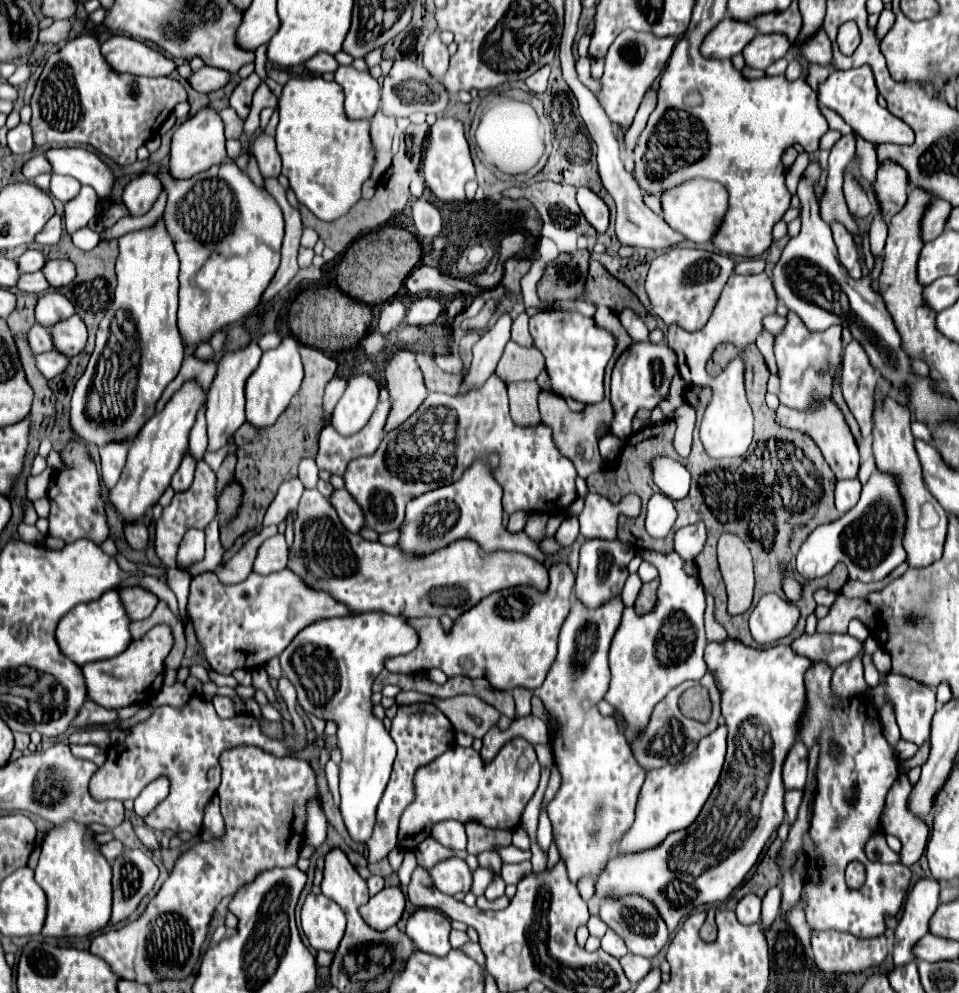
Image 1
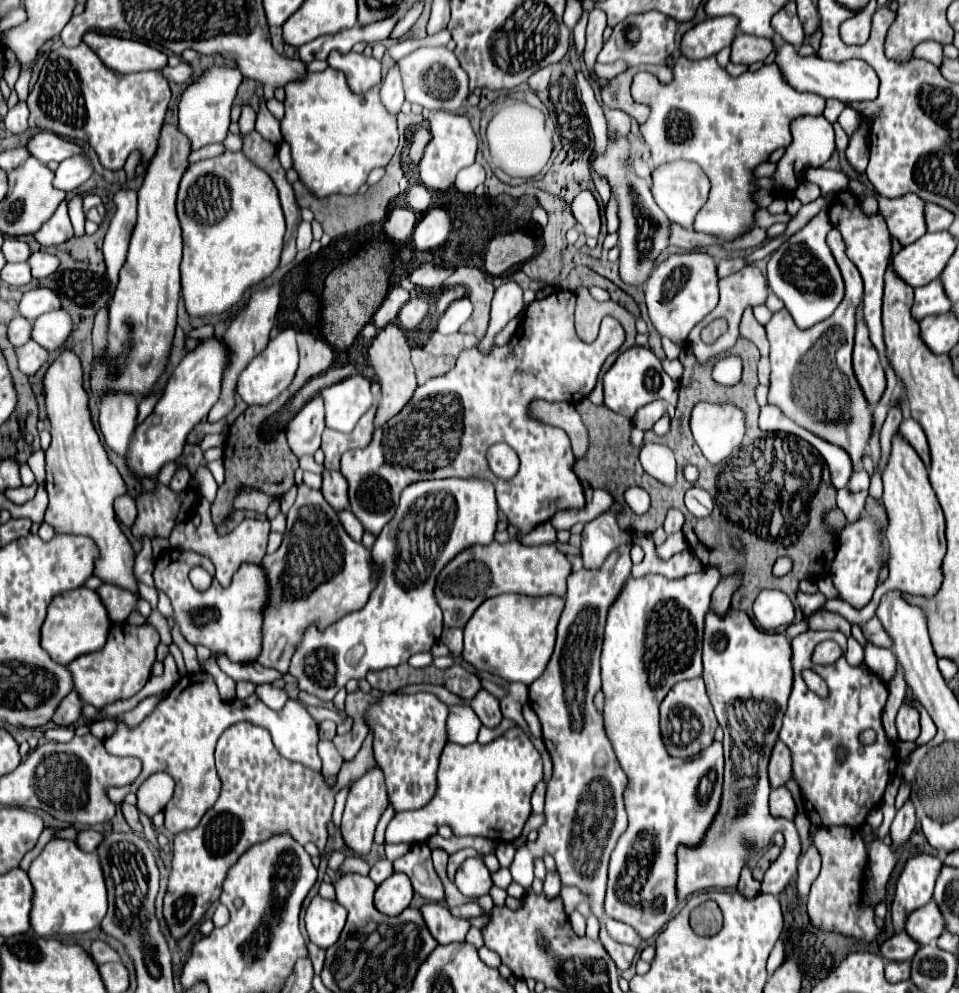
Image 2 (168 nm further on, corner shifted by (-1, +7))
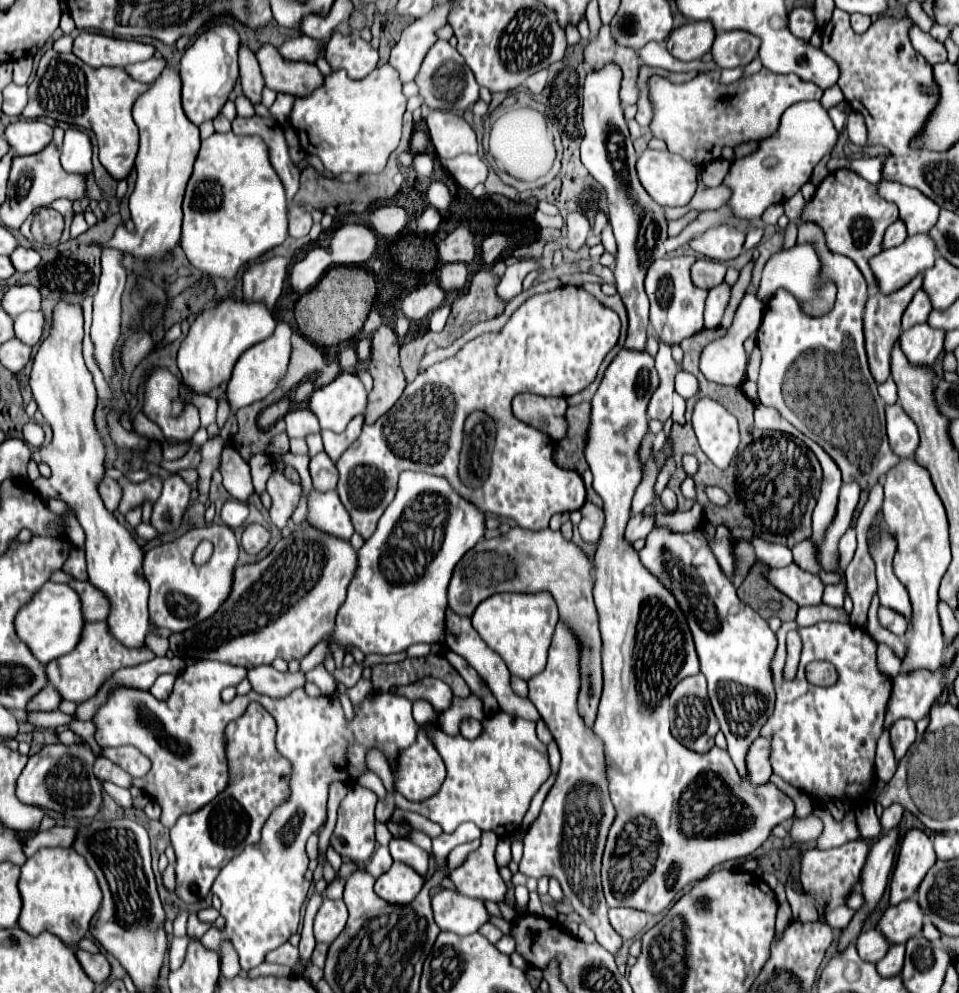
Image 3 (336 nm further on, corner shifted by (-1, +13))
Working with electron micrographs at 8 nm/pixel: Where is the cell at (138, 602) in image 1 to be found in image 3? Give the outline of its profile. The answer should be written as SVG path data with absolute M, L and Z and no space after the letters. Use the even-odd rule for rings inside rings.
M69 581L69 585L81 599L81 613L83 613L85 621L105 621L107 619L109 603L105 601L105 595L101 595L101 591L91 587L89 581L85 581L85 583Z

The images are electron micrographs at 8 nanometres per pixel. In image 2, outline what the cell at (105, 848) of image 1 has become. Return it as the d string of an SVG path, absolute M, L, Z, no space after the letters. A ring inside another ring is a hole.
M85 829L85 831L81 831L79 837L77 837L77 845L79 845L83 851L87 851L87 853L95 851L101 841L103 841L103 835L101 835L99 831L93 831L93 829Z

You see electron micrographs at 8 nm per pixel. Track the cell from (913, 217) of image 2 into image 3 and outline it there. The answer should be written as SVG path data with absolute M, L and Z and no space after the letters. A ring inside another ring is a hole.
M899 219L897 223L893 223L893 225L885 231L885 237L883 237L883 251L885 251L885 249L891 249L891 247L901 245L901 243L905 241L905 237L907 237L905 225L903 225L903 221Z

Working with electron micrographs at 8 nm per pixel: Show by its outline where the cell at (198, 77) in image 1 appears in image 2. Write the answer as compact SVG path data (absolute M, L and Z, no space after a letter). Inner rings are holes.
M181 61L177 67L167 67L163 69L163 75L173 81L173 83L191 83L193 81L193 67L187 61Z

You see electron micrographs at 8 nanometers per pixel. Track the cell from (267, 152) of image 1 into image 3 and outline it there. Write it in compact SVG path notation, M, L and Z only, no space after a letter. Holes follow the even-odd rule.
M239 45L239 79L241 79L245 97L251 103L259 103L265 83L263 83L263 75L259 71L255 53L247 45Z

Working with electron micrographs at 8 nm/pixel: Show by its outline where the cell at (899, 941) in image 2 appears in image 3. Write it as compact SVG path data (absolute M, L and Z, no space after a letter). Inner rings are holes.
M871 929L871 931L863 931L857 939L857 953L863 961L871 961L877 963L889 949L887 939L883 939L883 935L879 935L879 931Z

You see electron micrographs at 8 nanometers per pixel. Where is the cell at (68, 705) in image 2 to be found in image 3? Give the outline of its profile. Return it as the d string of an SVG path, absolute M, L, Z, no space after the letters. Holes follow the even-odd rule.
M45 685L39 695L35 695L29 703L27 703L27 709L29 711L55 711L57 705L59 705L59 693L51 687L51 685Z

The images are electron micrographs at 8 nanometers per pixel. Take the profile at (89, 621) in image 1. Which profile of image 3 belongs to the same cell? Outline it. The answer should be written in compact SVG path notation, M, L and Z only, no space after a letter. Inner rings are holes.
M47 581L15 615L15 633L43 665L51 659L57 659L59 655L71 653L75 643L79 643L81 627L83 615L79 607L79 595L65 583Z

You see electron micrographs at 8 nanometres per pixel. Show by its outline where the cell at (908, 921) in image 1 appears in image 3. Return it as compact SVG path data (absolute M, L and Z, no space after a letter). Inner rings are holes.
M909 829L901 837L897 863L891 877L891 905L901 903L903 899L915 897L915 887L919 887L923 875L935 865L937 855L931 847L931 839L921 829Z

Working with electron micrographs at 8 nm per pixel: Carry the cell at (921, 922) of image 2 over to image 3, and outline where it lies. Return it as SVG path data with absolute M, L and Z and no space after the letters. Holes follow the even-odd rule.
M907 899L899 905L885 909L877 921L877 929L889 943L907 943L907 939L921 933L923 911L919 911L915 899Z

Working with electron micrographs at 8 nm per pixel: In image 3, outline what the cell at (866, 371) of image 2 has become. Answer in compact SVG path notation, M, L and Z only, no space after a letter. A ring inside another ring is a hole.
M923 273L915 275L915 279L911 279L911 283L907 283L903 289L891 293L891 295L879 295L879 293L869 295L869 301L865 307L865 345L867 345L867 355L869 355L869 367L871 367L871 373L877 383L883 383L891 375L891 371L889 371L891 349L895 345L895 339L899 339L899 333L901 333L901 315L907 309L907 305L911 303L913 295L921 289L921 281L923 281Z

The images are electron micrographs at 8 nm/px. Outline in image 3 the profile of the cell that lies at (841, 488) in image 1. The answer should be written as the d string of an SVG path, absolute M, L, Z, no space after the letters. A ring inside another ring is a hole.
M849 529L843 539L839 541L839 551L841 551L841 569L845 569L849 565L849 561L853 559L853 553L857 549L857 539L855 539L855 531Z

